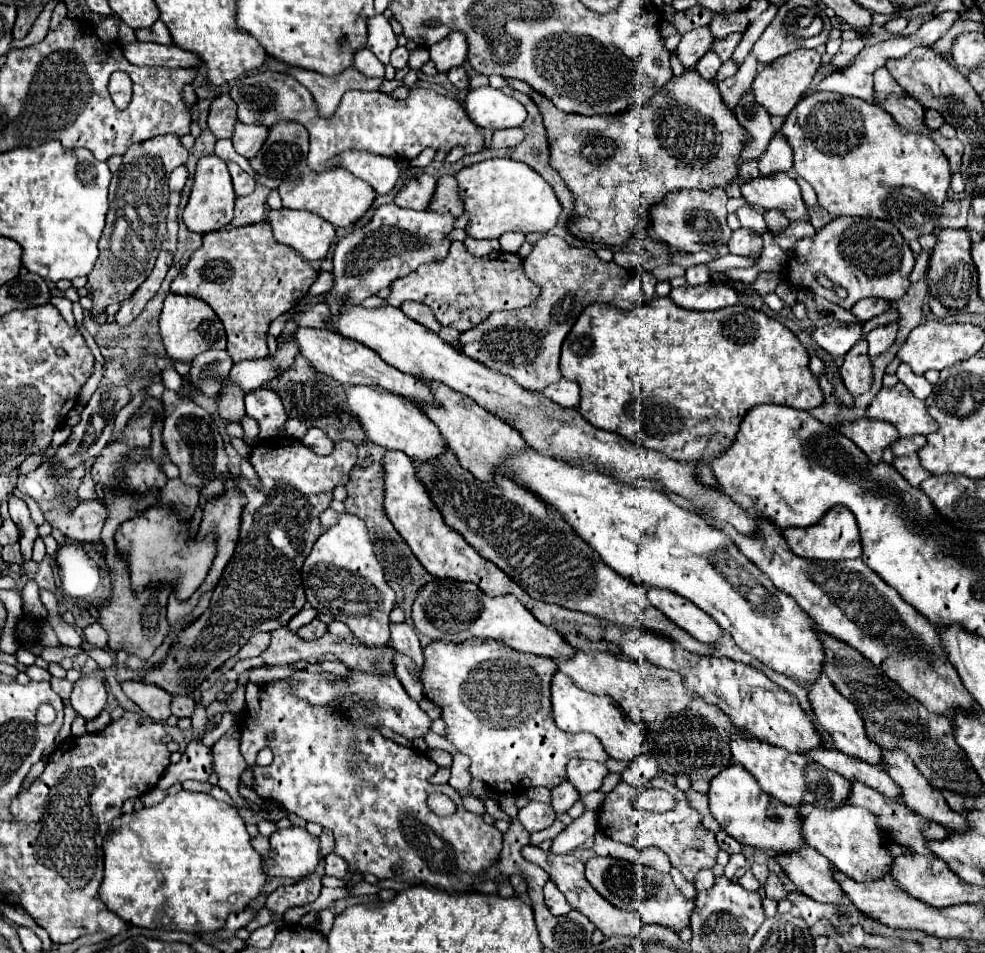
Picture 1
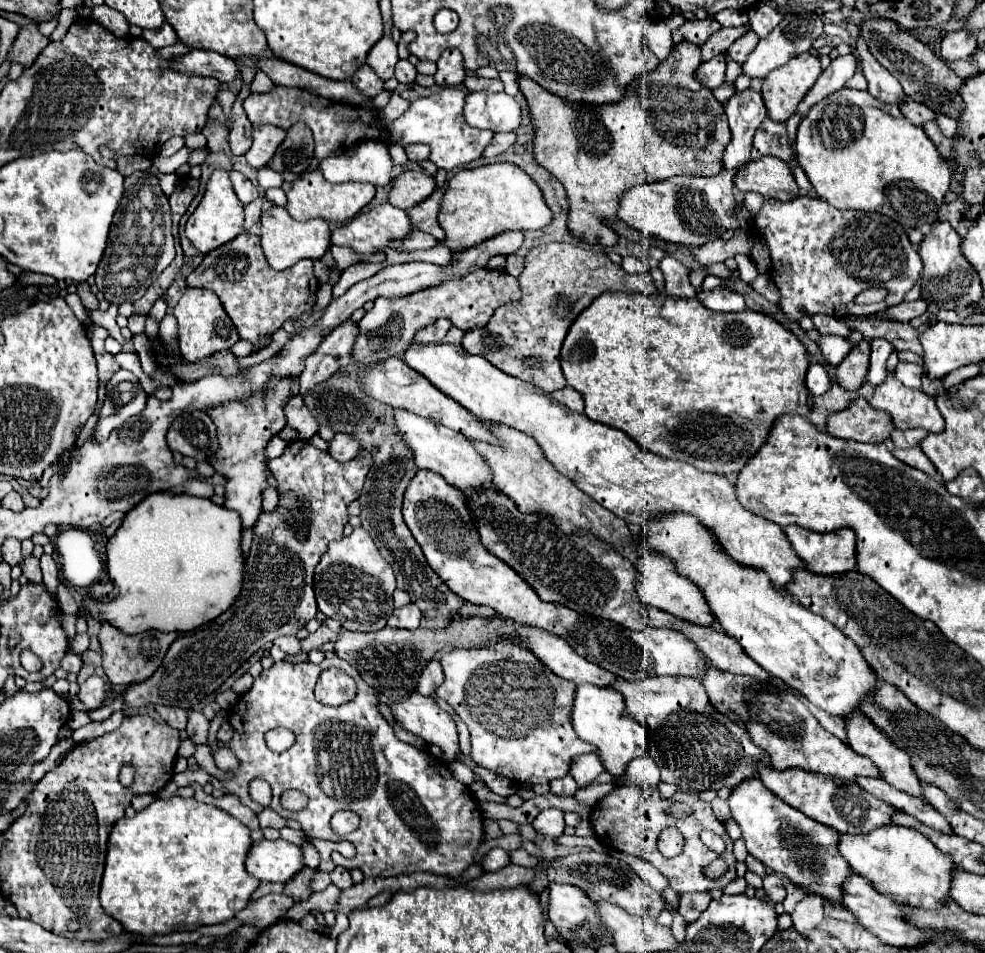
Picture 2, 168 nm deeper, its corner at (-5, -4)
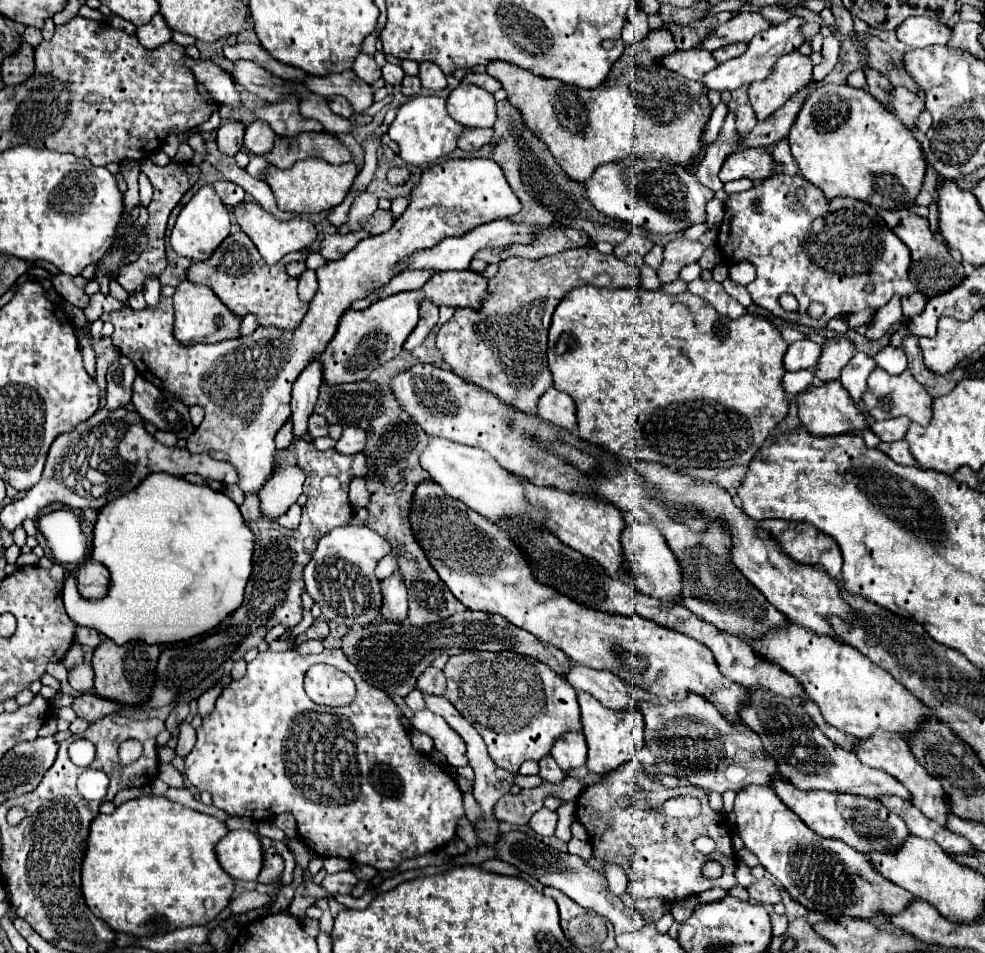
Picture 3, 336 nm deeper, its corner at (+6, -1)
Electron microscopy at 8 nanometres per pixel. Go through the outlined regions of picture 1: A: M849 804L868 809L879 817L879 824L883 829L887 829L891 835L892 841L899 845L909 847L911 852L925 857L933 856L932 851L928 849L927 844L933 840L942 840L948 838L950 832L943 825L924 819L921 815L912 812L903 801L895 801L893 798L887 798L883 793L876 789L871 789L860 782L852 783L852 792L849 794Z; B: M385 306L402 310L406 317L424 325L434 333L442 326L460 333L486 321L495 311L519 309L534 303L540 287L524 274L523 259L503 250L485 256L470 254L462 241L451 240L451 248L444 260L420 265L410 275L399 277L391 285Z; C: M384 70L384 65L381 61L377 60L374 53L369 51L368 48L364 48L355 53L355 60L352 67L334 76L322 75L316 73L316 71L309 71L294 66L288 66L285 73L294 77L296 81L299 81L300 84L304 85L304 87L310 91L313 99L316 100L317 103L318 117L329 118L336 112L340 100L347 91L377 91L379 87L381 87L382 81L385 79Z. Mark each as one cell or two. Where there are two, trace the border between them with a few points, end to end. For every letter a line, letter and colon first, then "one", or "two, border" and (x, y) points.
A: one
B: two, border (399, 308), (406, 300), (421, 302), (431, 309), (435, 318), (443, 325)
C: two, border (353, 67), (366, 76), (377, 77), (382, 80)

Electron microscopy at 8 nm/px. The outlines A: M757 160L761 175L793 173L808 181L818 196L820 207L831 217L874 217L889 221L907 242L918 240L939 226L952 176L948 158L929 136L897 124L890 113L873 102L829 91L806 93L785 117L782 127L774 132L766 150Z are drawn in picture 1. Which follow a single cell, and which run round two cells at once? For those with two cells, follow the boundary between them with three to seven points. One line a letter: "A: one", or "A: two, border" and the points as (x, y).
A: two, border (779, 129), (792, 149), (793, 172)

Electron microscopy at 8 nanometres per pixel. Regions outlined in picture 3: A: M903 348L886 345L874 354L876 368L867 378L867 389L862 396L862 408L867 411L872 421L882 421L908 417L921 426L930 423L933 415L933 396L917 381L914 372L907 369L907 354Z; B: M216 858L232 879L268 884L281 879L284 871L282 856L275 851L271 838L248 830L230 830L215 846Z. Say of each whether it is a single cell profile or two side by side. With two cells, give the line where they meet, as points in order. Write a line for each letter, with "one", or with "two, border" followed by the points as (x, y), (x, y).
A: two, border (877, 367), (881, 367), (893, 375), (907, 369)
B: two, border (258, 834), (257, 839), (261, 848), (262, 863), (255, 881)

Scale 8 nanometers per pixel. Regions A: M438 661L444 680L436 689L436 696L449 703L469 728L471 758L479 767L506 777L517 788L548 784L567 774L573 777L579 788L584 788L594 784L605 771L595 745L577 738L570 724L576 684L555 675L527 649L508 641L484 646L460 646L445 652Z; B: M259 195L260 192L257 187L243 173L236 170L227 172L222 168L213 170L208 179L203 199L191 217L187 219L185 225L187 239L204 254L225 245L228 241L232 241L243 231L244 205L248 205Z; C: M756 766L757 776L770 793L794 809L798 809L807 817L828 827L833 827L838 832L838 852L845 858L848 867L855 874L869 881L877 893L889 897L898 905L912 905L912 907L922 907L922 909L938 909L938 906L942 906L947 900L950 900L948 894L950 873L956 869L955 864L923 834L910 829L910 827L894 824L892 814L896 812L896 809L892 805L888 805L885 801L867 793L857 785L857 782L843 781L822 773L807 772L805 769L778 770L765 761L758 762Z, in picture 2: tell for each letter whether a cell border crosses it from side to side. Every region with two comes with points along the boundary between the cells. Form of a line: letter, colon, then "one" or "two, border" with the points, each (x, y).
A: two, border (596, 753), (589, 752), (579, 755), (571, 763), (568, 770), (569, 773)
B: two, border (229, 172), (228, 176), (232, 189), (243, 206)
C: two, border (892, 823), (874, 826), (866, 832), (838, 832)

